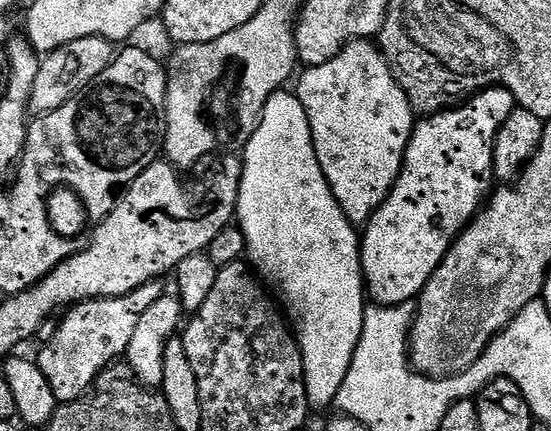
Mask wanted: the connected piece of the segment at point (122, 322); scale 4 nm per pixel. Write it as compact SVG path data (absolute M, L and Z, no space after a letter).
M154 281L123 297L86 299L85 302L76 304L64 312L65 320L62 318L58 322L55 337L51 337L51 341L40 348L41 356L36 356L35 359L43 377L47 377L47 385L51 385L51 393L55 393L58 404L81 399L93 388L94 381L124 356L127 345L131 345L131 336L139 326L139 317L143 317L143 312L155 305L155 301L159 301L161 295L166 294L165 285L164 282Z

